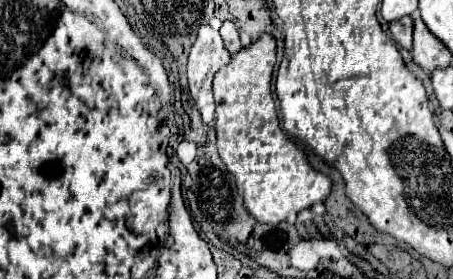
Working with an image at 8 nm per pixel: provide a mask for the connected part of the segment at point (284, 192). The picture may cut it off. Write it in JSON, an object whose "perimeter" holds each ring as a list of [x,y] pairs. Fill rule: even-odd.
{"perimeter":[[[263,33],[255,43],[231,57],[225,69],[213,79],[216,105],[216,145],[221,161],[235,177],[245,209],[259,223],[281,223],[291,213],[325,203],[331,193],[331,179],[317,173],[301,147],[279,127],[271,97],[271,73],[275,67],[275,39]]]}

